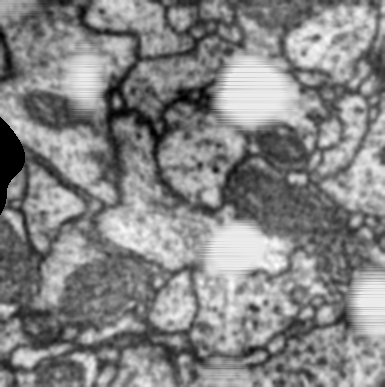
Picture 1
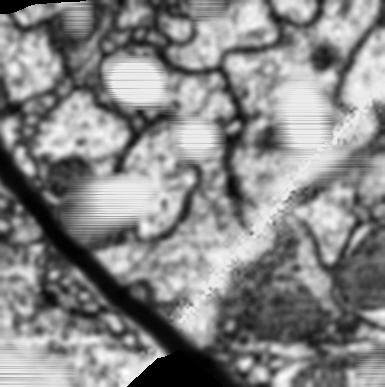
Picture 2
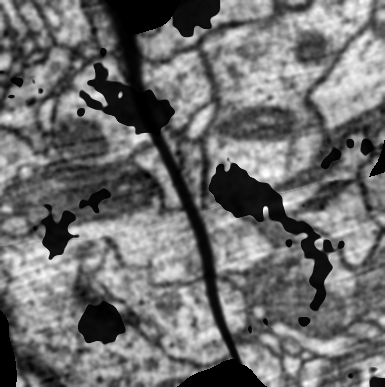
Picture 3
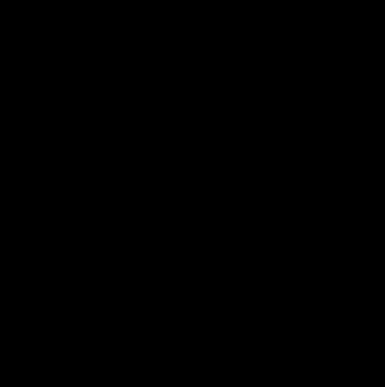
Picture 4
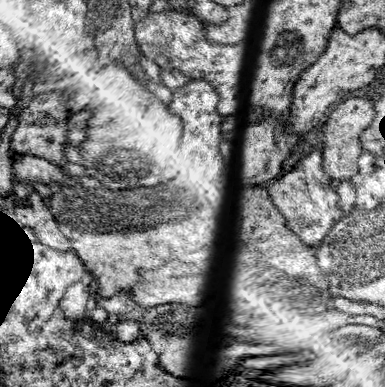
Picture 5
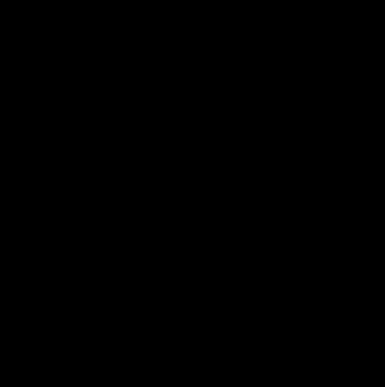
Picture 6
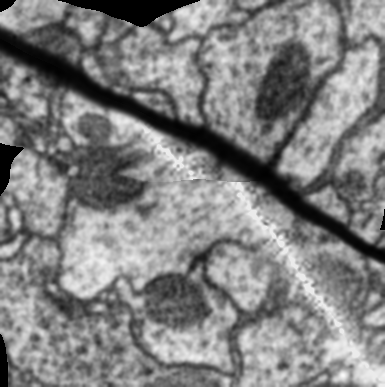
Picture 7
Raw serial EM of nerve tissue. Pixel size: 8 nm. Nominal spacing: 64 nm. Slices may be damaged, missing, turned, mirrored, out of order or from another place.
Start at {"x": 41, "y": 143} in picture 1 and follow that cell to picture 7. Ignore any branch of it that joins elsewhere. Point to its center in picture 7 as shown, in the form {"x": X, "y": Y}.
{"x": 252, "y": 83}

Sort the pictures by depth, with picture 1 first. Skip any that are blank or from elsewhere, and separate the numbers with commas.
1, 2, 3, 5, 7

